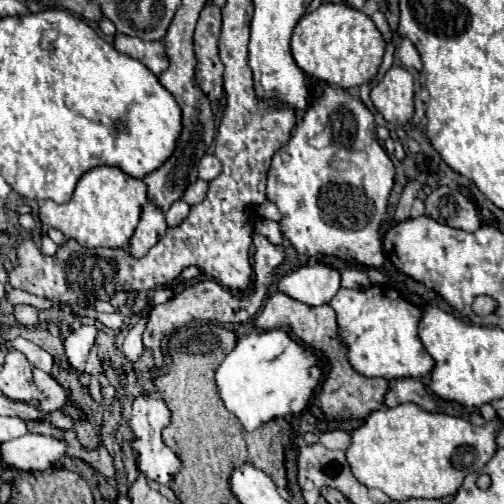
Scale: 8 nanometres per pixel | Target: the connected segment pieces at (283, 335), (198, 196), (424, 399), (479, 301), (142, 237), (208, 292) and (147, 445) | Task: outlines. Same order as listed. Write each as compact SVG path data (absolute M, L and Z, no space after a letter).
M285 330L257 332L237 340L237 346L225 356L215 372L215 382L225 408L233 412L245 430L255 430L267 420L301 412L321 380L321 362L297 344Z
M195 180L187 190L185 190L185 196L183 196L183 200L189 204L189 206L193 206L193 204L199 204L203 198L205 198L205 194L207 194L207 188L209 188L209 184L205 182L205 180Z
M399 378L395 382L391 382L387 394L385 394L385 404L389 408L395 408L399 404L417 404L419 408L433 412L435 410L435 402L431 398L431 394L425 390L421 380L415 378Z
M479 296L473 302L473 311L480 316L493 313L496 310L497 303L489 296Z
M147 200L147 204L141 210L141 220L139 226L131 238L131 254L141 258L149 252L159 242L159 236L165 236L167 232L167 222L165 214L159 206L155 206L153 200Z
M215 280L197 282L195 286L189 286L181 294L171 298L167 304L155 306L151 310L147 328L143 332L143 344L145 344L145 348L153 350L155 364L161 366L163 364L163 356L159 352L159 340L163 336L167 336L171 330L175 330L175 328L179 328L179 326L183 326L183 324L187 324L191 320L217 320L217 322L223 322L223 324L227 324L227 322L237 324L237 322L245 322L251 316L255 316L259 308L261 308L261 304L251 304L251 296L249 298L247 296L239 296L239 294L223 288Z
M139 396L133 402L133 412L131 412L131 420L129 420L129 428L131 428L129 446L135 452L135 464L137 464L137 468L141 468L141 474L147 480L155 480L159 484L169 484L173 474L179 472L179 468L181 468L181 462L175 456L175 452L171 448L167 448L161 440L161 430L165 428L165 424L169 424L169 416L171 416L171 412L161 398Z

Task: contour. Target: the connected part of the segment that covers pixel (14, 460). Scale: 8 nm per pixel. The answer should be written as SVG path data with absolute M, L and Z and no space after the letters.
M25 434L21 438L9 440L1 444L1 458L3 464L9 468L35 472L51 468L63 454L65 454L65 442L59 442L51 436L39 436L39 434Z

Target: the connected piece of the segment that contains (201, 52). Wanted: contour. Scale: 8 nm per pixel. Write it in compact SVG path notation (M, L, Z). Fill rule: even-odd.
M207 4L195 28L197 82L209 100L223 96L223 64L217 54L217 38L221 30L221 10Z

